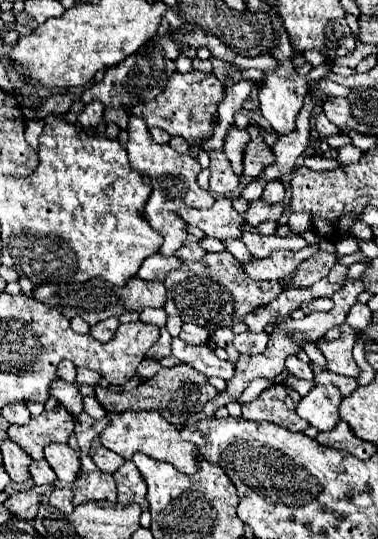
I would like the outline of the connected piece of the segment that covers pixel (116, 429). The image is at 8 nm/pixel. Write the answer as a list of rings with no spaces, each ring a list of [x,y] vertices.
[[[125,410],[125,412],[109,412],[107,414],[107,428],[99,434],[99,440],[105,448],[117,452],[125,460],[131,460],[135,452],[143,452],[145,456],[159,460],[159,462],[169,462],[183,474],[195,474],[197,472],[197,448],[191,442],[185,442],[179,436],[177,426],[171,426],[159,412],[149,412],[149,410]]]

